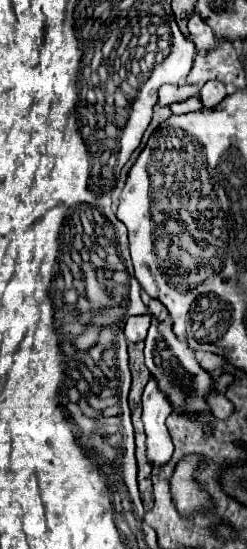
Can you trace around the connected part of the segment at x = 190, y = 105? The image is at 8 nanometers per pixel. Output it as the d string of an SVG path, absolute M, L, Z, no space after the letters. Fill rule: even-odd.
M189 98L185 102L179 102L179 104L171 104L169 106L173 114L185 114L185 112L195 112L195 110L201 110L203 104L199 98Z

